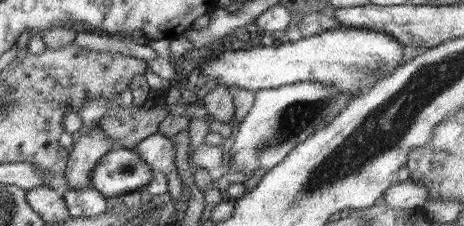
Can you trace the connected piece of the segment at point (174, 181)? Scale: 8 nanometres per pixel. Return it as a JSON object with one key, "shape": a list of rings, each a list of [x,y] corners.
{"shape":[[[159,132],[146,137],[135,148],[140,159],[147,163],[152,170],[160,171],[169,179],[168,193],[172,197],[180,198],[182,193],[182,181],[174,165],[174,142]]]}

